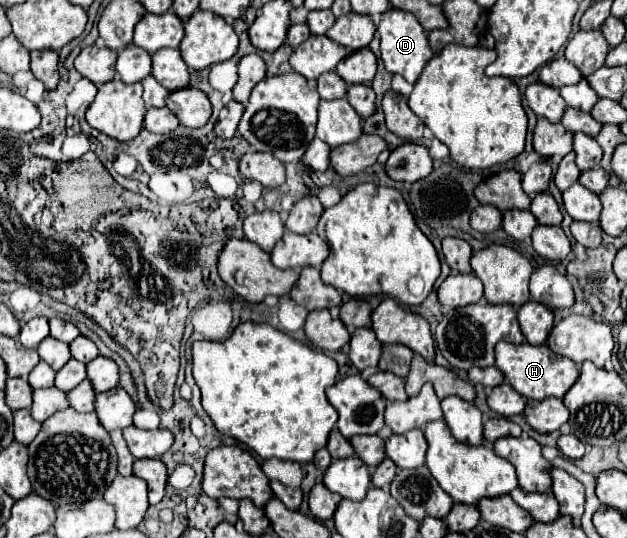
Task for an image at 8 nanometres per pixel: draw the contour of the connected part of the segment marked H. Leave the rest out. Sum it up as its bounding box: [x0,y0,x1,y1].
[495,341,579,401]

